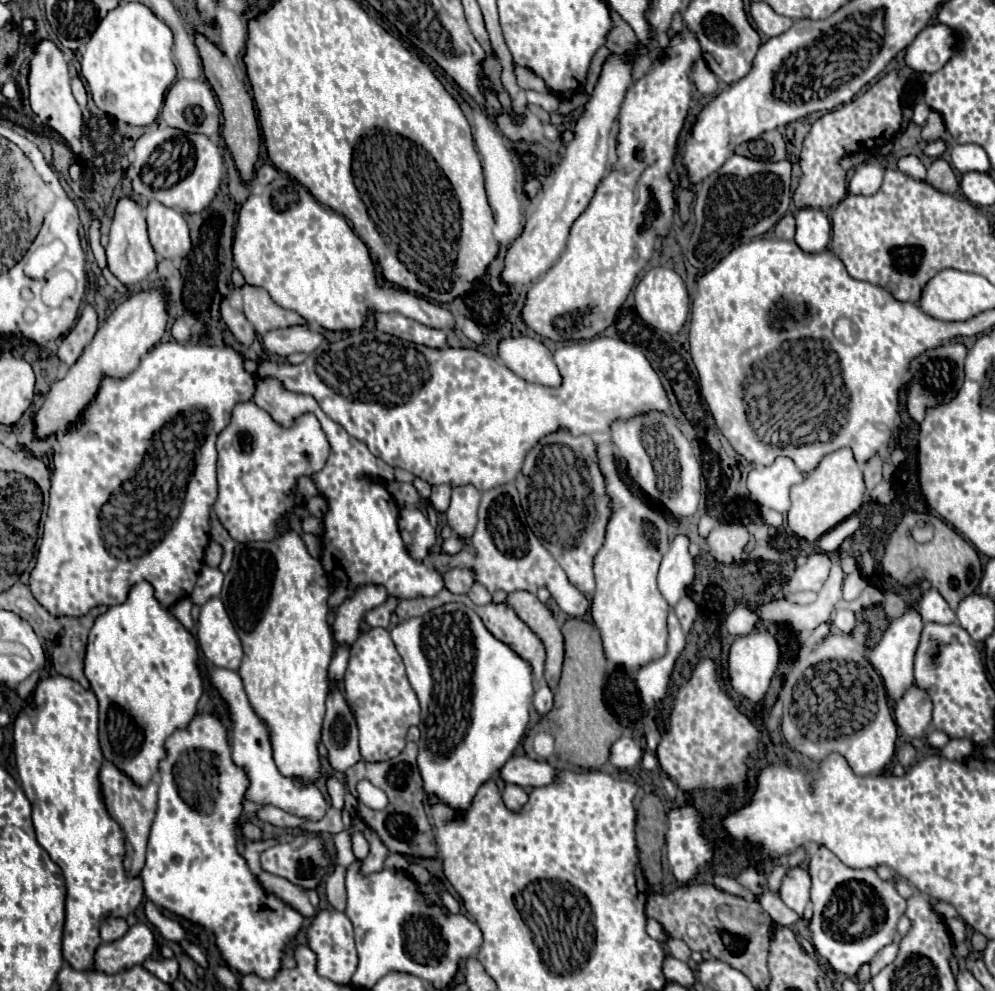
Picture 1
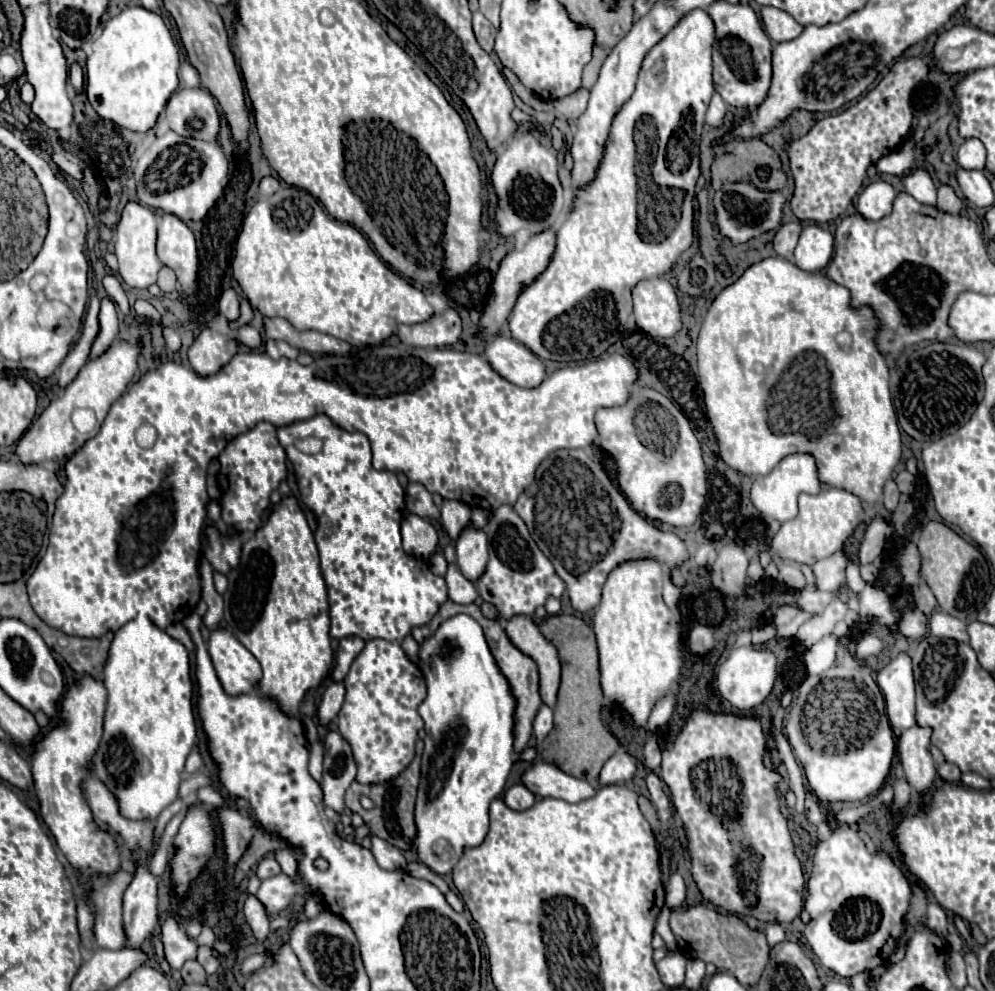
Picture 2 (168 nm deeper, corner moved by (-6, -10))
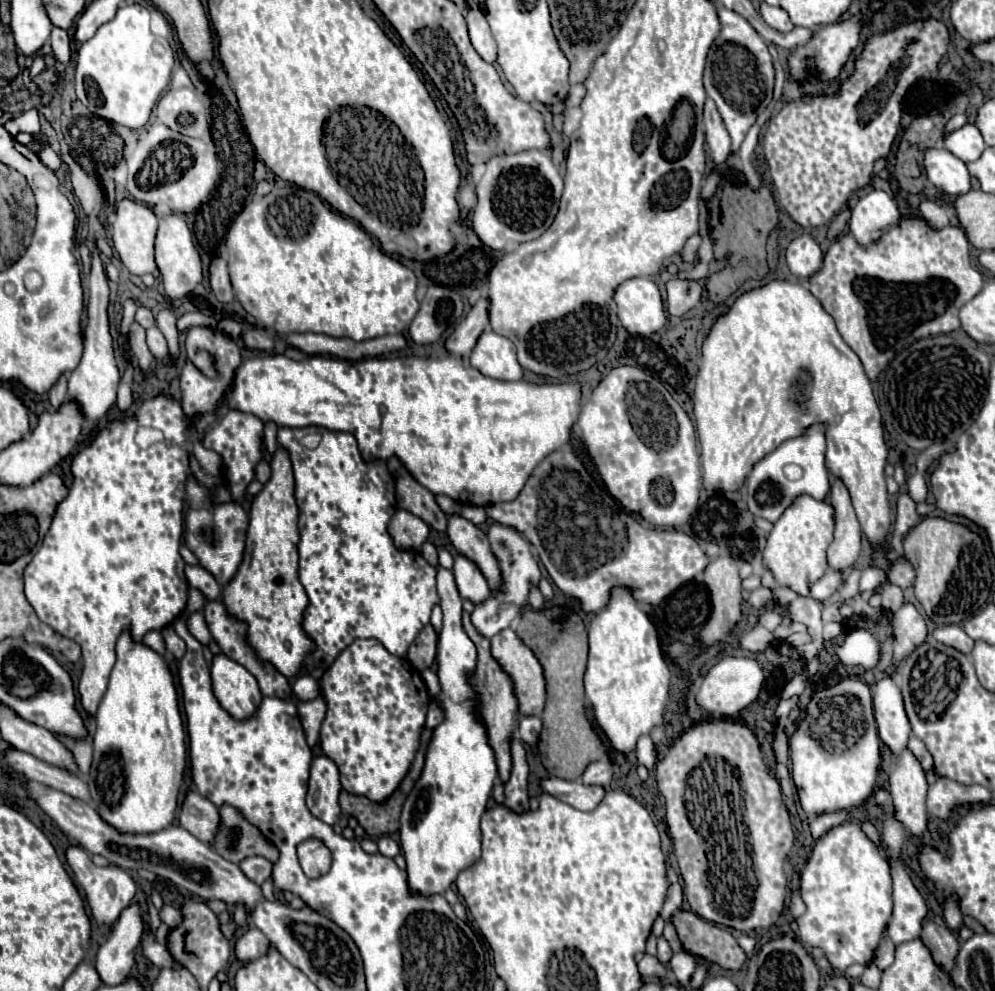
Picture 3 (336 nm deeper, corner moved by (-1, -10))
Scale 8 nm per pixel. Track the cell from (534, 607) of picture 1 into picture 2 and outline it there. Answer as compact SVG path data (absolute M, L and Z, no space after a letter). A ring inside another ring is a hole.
M538 608L532 616L514 616L506 624L506 634L522 654L536 662L540 674L540 698L546 706L554 708L560 686L560 660L556 648L538 630L536 620L542 616L546 616L544 608Z

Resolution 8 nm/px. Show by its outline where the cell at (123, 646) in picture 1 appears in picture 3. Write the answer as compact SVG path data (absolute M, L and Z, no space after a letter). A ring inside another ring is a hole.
M123 630L119 636L117 662L111 672L107 692L95 714L95 724L97 730L93 736L93 766L87 780L93 798L93 810L97 810L101 818L115 826L119 832L147 834L171 826L187 762L185 728L179 712L177 688L167 658L143 642L135 642L129 630Z

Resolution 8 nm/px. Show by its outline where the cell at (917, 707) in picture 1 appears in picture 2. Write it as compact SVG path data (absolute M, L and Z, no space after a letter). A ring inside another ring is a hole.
M914 726L904 730L898 738L898 756L906 782L924 796L936 778L936 766L930 754L930 728Z

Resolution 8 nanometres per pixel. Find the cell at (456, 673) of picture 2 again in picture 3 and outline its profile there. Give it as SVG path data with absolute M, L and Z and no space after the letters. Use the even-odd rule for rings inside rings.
M437 566L437 592L441 598L443 608L443 628L437 638L437 678L441 684L441 692L435 696L437 704L443 710L443 722L433 730L427 754L425 754L425 766L415 782L415 788L407 796L403 810L401 810L401 850L407 860L407 882L409 888L421 894L443 894L457 878L457 874L471 866L481 856L481 814L485 812L487 800L493 790L493 782L497 778L497 762L495 752L489 746L487 726L479 716L479 696L473 686L473 674L477 666L477 648L471 642L471 638L465 634L463 622L461 622L461 596L453 578L451 570L445 570Z

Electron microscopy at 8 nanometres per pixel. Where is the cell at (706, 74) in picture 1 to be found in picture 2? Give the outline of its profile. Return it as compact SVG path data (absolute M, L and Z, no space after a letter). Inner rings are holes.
M714 94L706 112L706 122L714 128L722 128L724 126L724 114L726 114L726 104L720 98L720 94Z

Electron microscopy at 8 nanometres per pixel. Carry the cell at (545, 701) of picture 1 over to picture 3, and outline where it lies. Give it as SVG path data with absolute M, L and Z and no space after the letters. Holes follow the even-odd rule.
M523 716L521 722L519 722L519 736L527 744L537 744L541 728L543 728L541 718L537 718L537 716Z

